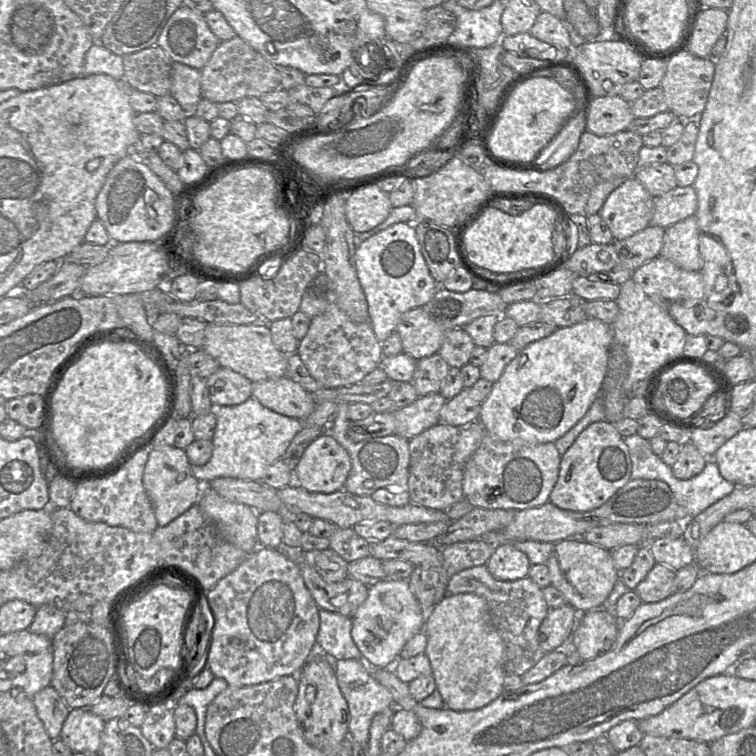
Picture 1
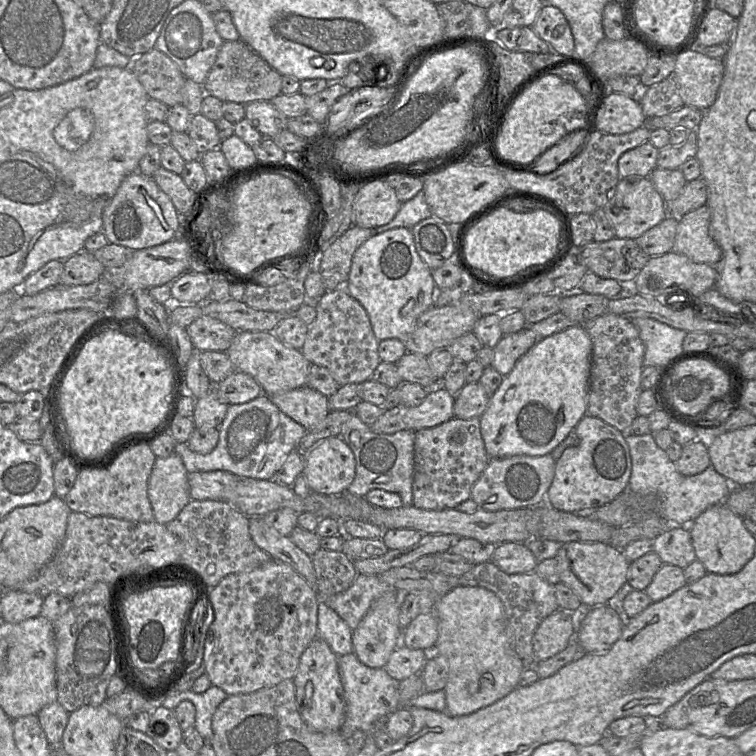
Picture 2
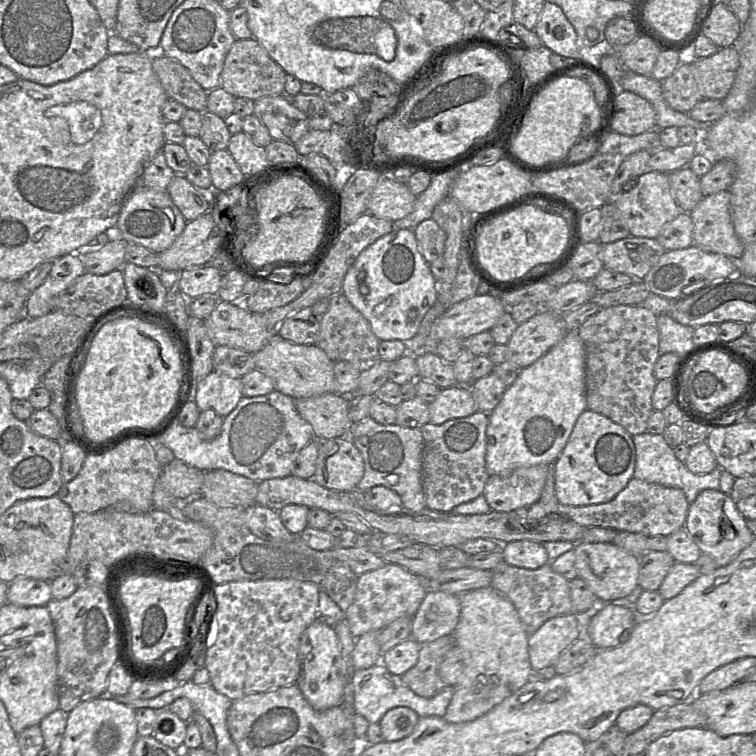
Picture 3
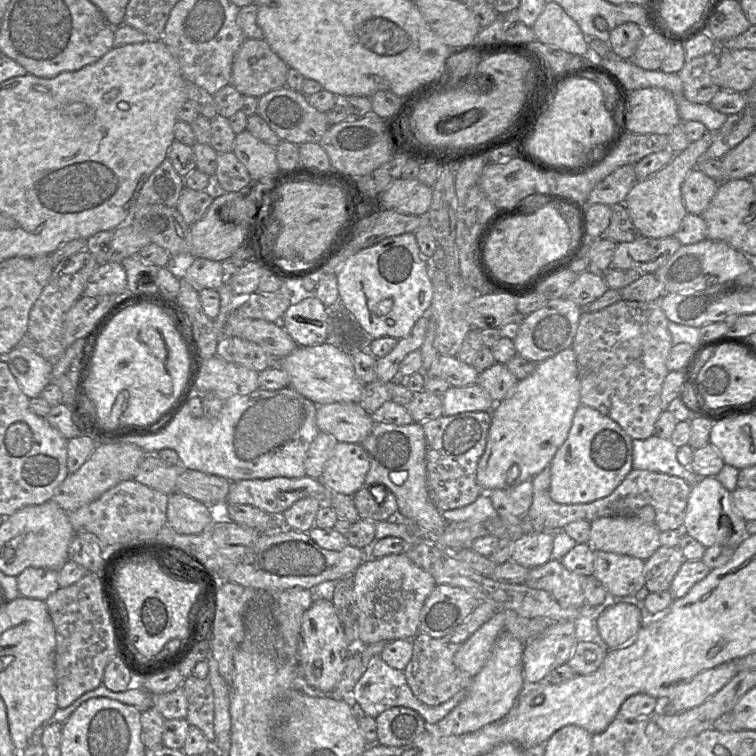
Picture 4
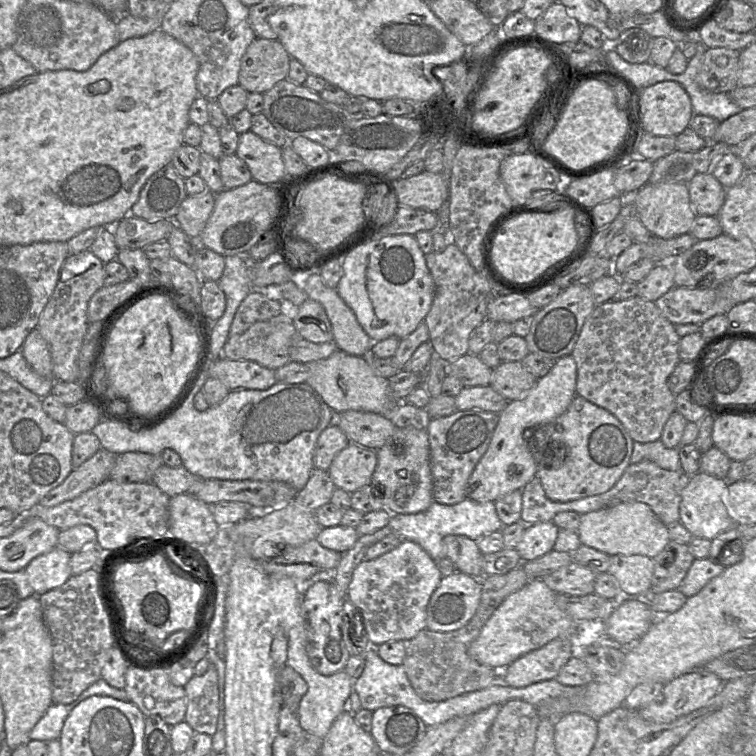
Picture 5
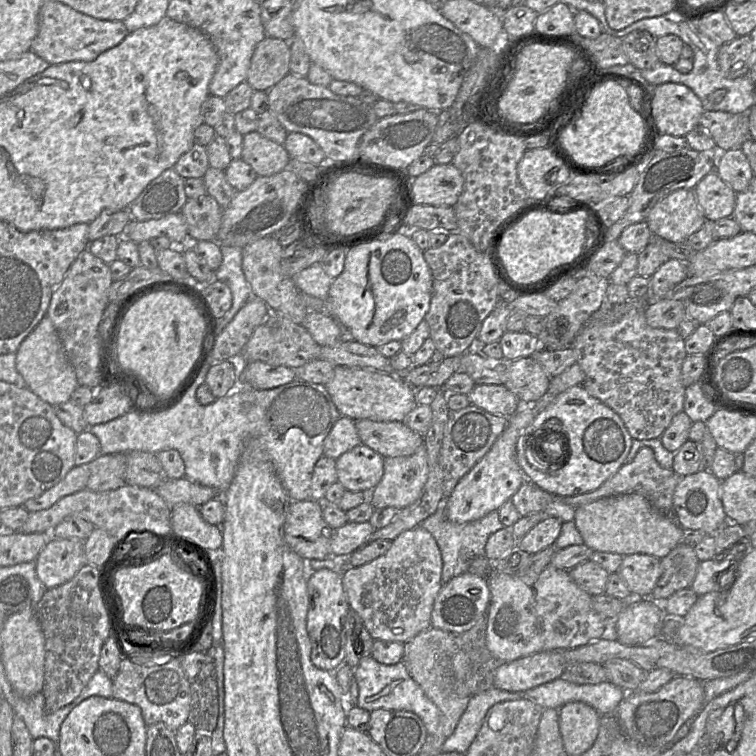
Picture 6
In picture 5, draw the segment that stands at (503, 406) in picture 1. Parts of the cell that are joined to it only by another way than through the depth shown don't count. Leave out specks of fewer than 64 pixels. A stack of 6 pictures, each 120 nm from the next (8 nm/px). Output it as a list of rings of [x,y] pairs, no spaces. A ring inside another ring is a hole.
[[[571,355],[564,356],[562,358],[559,358],[552,369],[549,371],[547,375],[544,377],[538,378],[535,385],[526,393],[524,394],[521,398],[517,400],[512,400],[509,401],[506,407],[499,413],[499,421],[498,424],[494,430],[492,439],[490,441],[489,447],[486,451],[486,453],[483,455],[483,457],[479,460],[477,465],[475,466],[475,469],[473,470],[473,473],[471,474],[469,481],[468,481],[468,486],[467,486],[467,498],[483,503],[483,502],[495,502],[497,499],[500,497],[511,493],[515,490],[522,490],[527,483],[529,483],[534,477],[536,477],[537,473],[537,463],[534,458],[534,455],[532,453],[532,441],[527,441],[524,437],[525,430],[527,429],[532,429],[533,431],[530,434],[530,438],[535,439],[535,430],[539,429],[538,426],[542,424],[547,424],[550,422],[553,422],[555,419],[557,419],[559,416],[561,416],[565,411],[568,409],[570,406],[571,402],[573,401],[574,397],[576,396],[576,385],[577,385],[577,367],[574,358]]]

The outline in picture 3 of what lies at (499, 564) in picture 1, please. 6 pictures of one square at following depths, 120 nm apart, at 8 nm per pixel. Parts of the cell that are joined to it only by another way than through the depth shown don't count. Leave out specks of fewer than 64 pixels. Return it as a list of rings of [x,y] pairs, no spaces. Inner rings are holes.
[[[530,540],[512,541],[501,546],[503,561],[526,569],[538,569],[550,562],[547,550],[540,542]]]

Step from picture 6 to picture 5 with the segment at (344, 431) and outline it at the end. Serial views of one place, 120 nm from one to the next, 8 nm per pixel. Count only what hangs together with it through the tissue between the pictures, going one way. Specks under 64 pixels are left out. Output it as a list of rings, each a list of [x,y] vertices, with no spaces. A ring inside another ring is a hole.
[[[329,425],[318,437],[313,455],[314,468],[327,471],[334,457],[349,444],[349,439],[338,425]]]

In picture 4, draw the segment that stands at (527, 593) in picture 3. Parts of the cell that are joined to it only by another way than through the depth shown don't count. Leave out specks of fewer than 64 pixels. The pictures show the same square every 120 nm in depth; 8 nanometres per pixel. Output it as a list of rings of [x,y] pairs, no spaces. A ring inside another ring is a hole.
[[[550,559],[541,566],[529,569],[524,584],[547,591],[564,608],[582,608],[585,606],[584,576],[569,571],[560,560]]]

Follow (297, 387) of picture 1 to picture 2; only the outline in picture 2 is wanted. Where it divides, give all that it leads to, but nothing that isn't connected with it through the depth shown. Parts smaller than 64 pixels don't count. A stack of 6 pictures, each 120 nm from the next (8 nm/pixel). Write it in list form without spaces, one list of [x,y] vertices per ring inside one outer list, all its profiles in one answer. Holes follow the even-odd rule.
[[[308,386],[268,396],[283,413],[307,431],[315,429],[331,412],[328,397]]]

